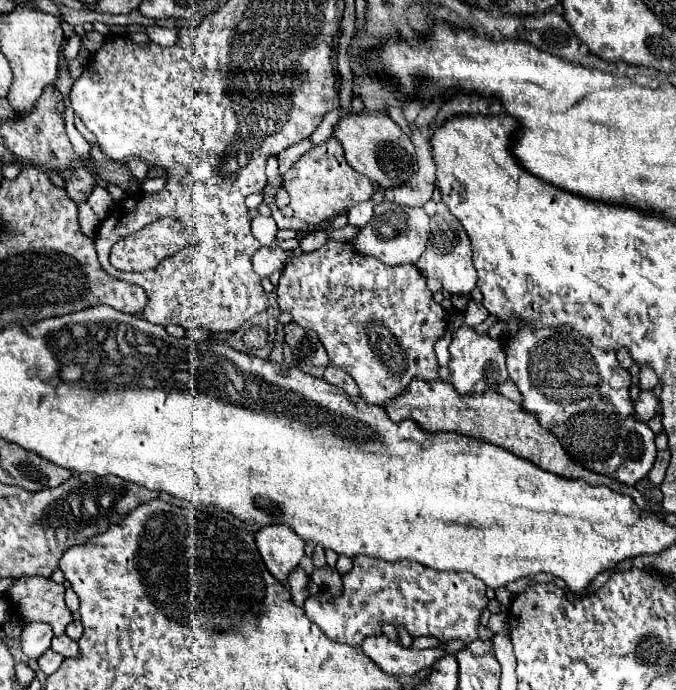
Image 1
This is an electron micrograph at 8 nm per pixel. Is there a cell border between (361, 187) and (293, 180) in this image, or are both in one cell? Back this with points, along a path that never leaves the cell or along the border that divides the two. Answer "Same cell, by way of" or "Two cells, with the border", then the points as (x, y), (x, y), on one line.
Same cell, by way of (355, 190), (320, 175), (305, 182)

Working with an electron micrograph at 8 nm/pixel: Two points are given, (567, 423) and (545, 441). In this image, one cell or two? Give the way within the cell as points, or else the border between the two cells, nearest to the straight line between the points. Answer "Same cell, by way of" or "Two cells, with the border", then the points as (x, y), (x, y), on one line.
Two cells, with the border (534, 415), (538, 416), (539, 422), (545, 428), (548, 428), (548, 431), (553, 432), (556, 439), (560, 440), (567, 454), (571, 456)

